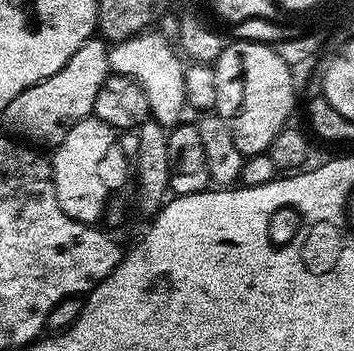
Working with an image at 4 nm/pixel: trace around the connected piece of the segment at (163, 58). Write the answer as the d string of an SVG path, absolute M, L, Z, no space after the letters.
M147 32L113 43L110 46L110 69L115 74L126 75L138 82L147 97L149 117L153 121L167 128L173 128L183 121L182 113L188 110L184 92L186 66L179 51L170 46L162 34Z

